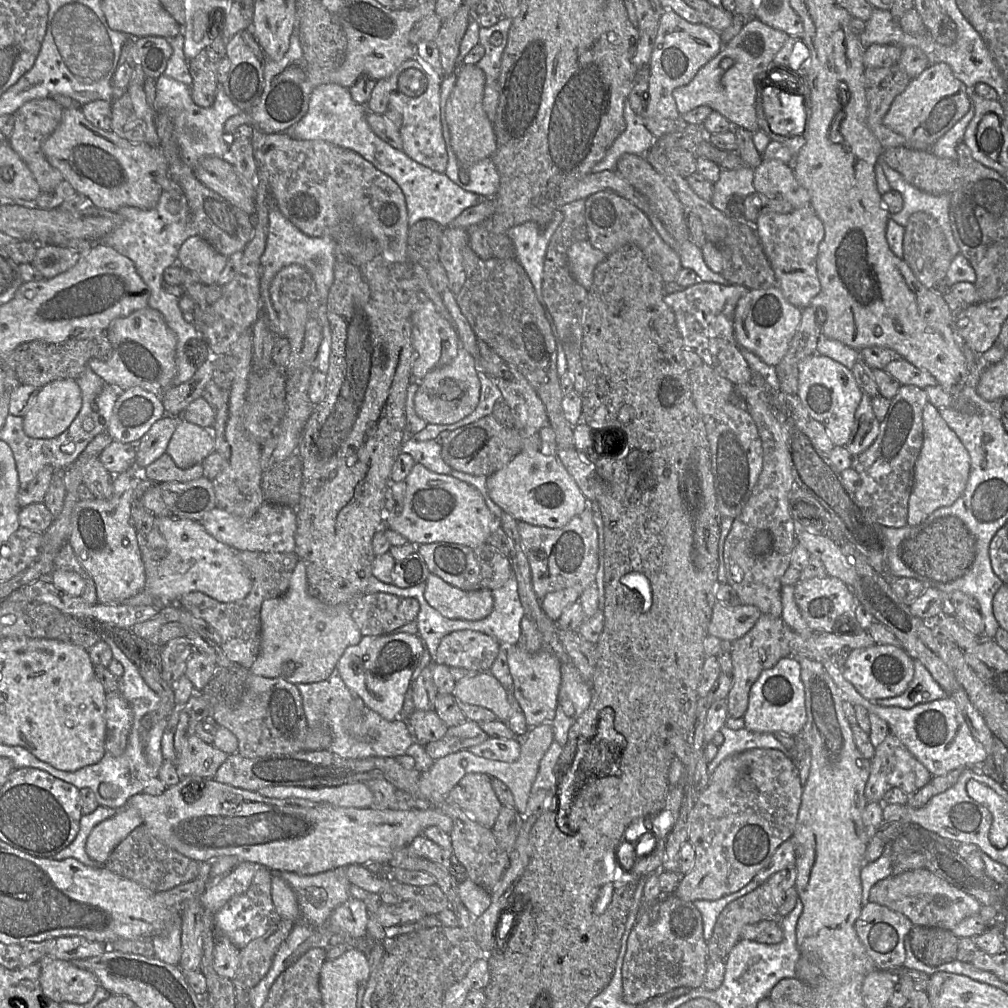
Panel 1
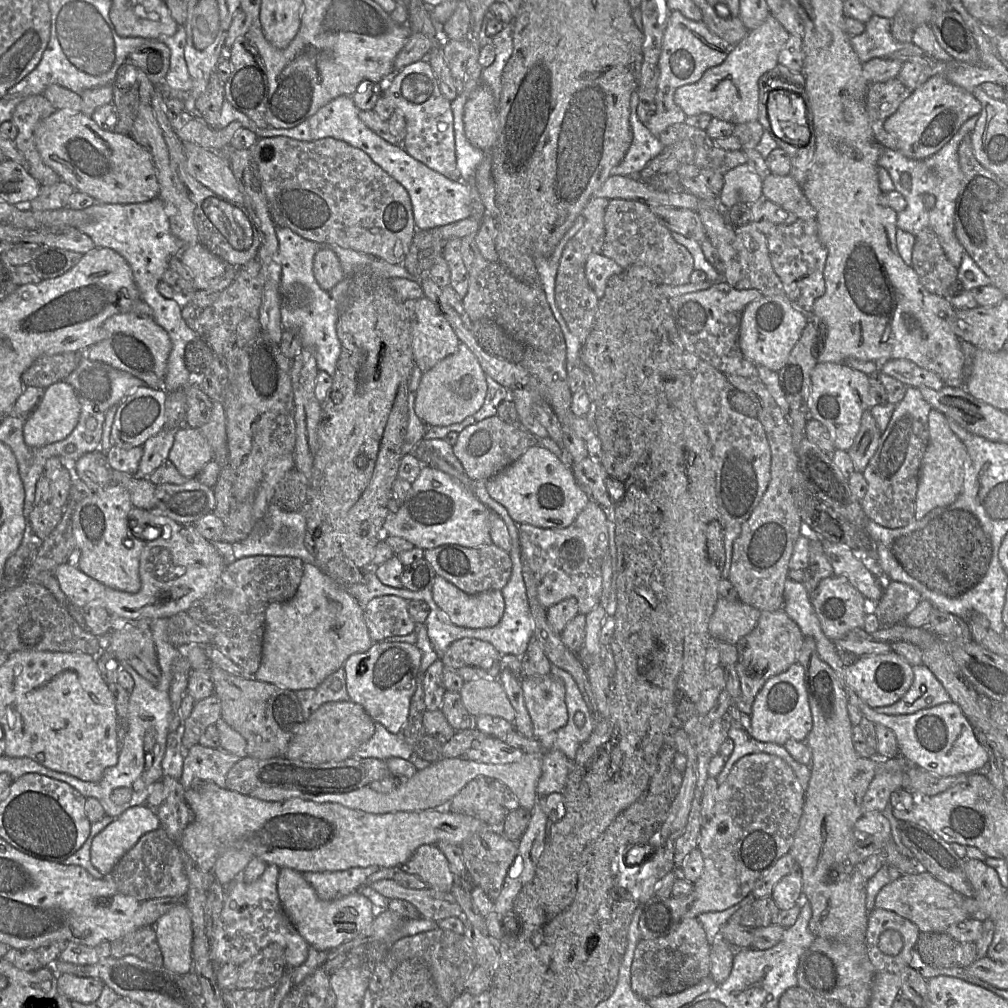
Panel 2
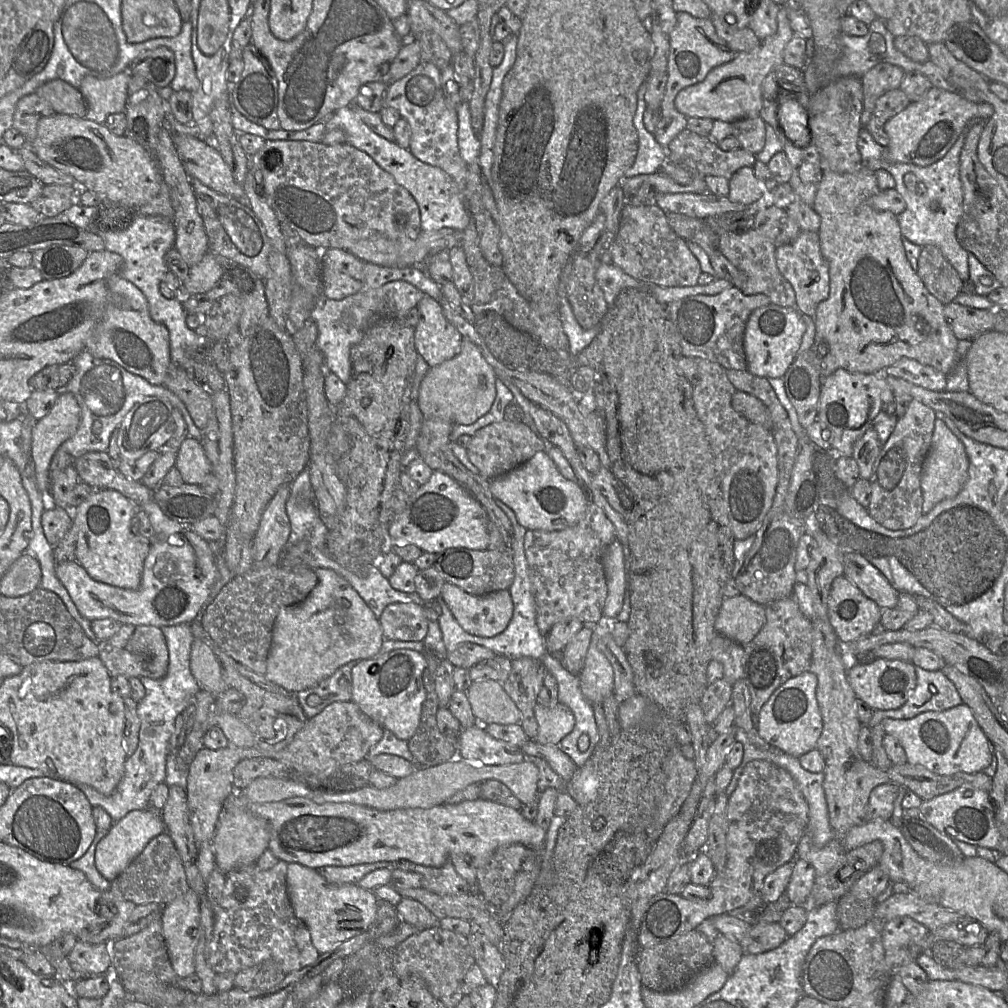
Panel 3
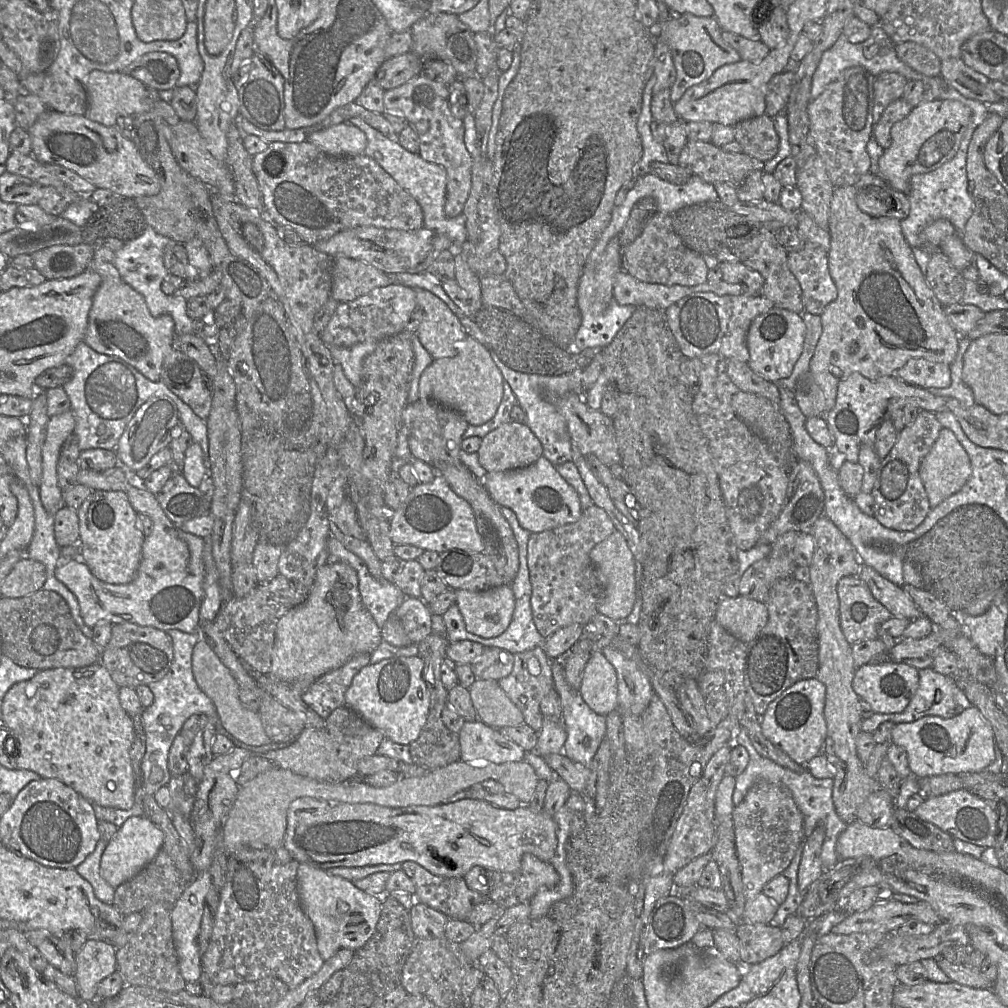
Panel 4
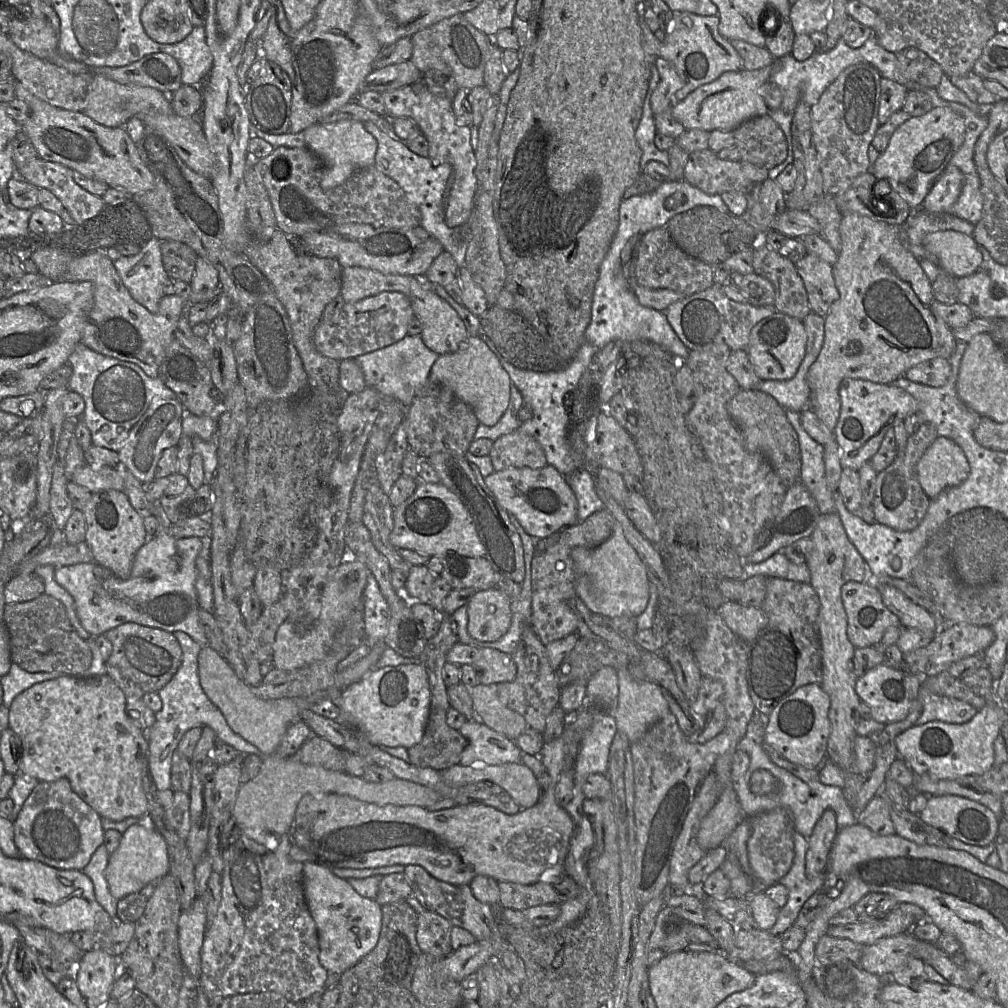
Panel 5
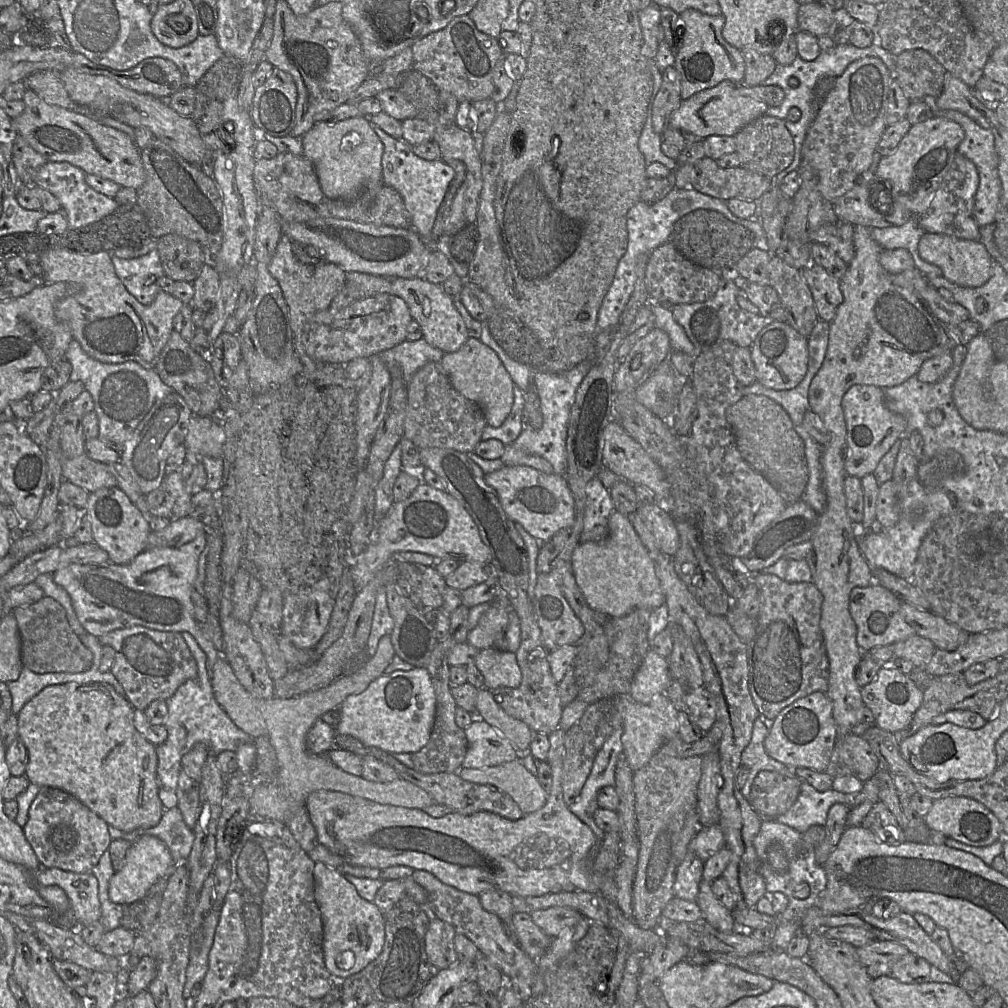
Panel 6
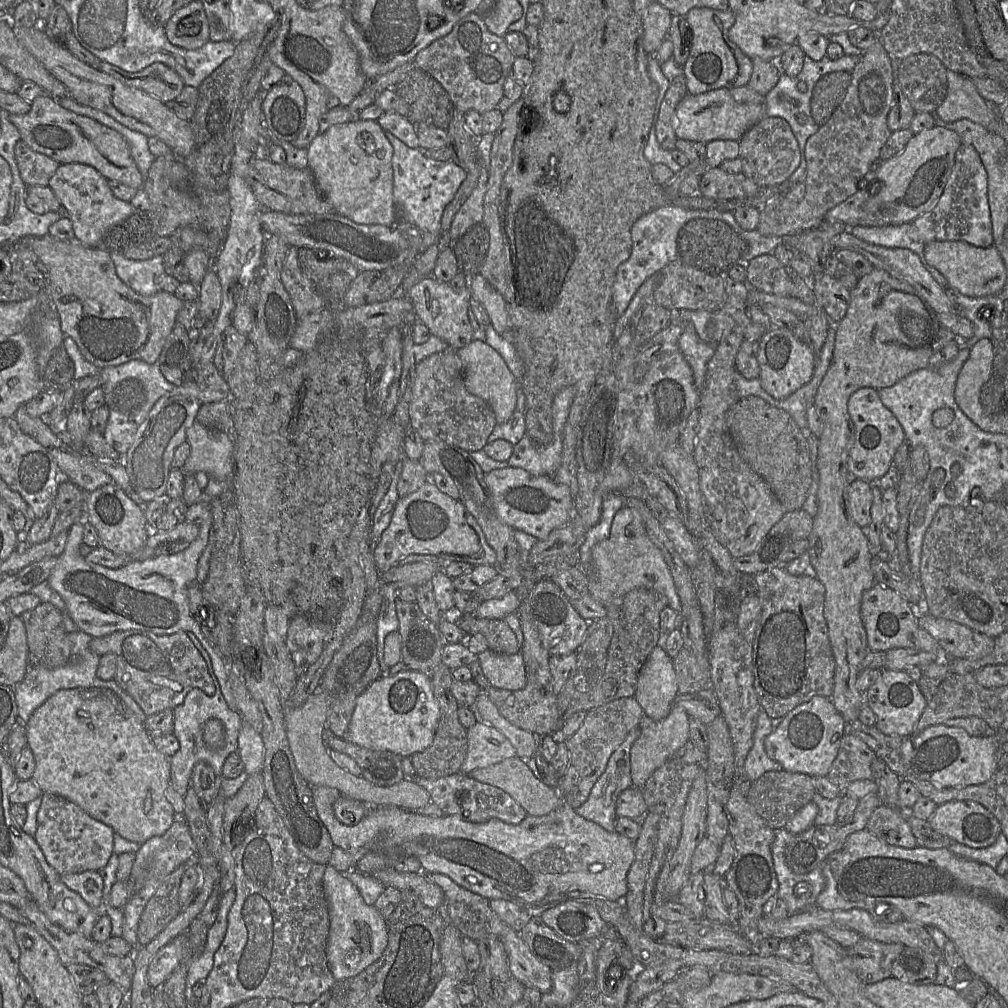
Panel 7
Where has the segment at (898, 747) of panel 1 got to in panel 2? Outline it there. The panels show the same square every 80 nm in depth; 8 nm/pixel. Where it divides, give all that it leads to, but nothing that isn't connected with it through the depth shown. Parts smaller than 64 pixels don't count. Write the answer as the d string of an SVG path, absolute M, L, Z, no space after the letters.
M877 774L870 782L862 801L862 811L883 812L889 805L891 793L902 789L901 775Z

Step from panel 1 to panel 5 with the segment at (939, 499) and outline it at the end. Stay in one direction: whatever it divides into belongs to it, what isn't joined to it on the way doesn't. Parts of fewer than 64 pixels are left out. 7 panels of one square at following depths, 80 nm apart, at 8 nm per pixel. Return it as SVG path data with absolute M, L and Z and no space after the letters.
M938 436L918 461L916 472L922 489L932 500L944 489L964 482L970 473L970 466L963 450L953 440Z

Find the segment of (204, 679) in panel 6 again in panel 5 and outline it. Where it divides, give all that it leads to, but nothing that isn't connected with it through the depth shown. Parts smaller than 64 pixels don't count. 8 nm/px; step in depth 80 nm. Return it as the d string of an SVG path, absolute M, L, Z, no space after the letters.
M176 631L172 633L178 640L182 650L181 664L173 678L158 691L162 708L155 713L155 722L145 733L148 741L148 775L154 790L171 789L172 756L183 735L195 727L210 727L216 734L216 740L233 747L241 755L266 756L254 745L237 735L227 724L222 712L210 701L204 693L198 676L197 658L201 646L187 633Z

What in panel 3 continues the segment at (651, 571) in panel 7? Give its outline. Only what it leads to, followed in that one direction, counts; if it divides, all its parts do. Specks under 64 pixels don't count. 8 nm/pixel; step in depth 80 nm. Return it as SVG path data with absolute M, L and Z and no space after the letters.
M615 539L604 551L603 567L607 584L607 597L602 614L608 619L616 619L624 604L627 590L624 548Z

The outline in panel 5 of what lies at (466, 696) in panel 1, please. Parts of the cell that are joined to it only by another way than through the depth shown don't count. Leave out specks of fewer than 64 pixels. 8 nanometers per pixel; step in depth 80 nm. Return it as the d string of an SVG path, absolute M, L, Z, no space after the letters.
M481 684L471 689L476 719L516 741L528 725L522 715L509 709L499 698L496 684Z

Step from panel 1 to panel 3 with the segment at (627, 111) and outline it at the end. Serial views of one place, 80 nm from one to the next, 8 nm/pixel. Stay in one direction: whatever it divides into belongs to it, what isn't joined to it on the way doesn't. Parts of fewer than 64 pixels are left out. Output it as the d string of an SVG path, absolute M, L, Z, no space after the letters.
M644 82L638 90L637 110L633 118L633 124L638 133L638 152L633 165L625 173L626 178L656 173L669 160L666 149L657 142L644 125L643 115L647 109L646 90Z

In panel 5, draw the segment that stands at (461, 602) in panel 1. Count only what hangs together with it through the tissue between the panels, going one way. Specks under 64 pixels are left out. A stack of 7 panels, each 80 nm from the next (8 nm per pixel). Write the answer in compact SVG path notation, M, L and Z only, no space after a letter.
M499 588L476 591L465 607L472 638L494 642L507 633L512 620L511 599Z

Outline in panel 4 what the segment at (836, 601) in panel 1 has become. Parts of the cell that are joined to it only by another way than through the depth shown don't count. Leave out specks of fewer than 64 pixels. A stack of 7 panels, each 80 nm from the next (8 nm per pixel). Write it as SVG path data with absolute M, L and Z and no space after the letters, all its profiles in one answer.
M846 576L837 584L840 603L840 626L847 642L855 643L878 638L880 625L892 614L871 594L857 576Z

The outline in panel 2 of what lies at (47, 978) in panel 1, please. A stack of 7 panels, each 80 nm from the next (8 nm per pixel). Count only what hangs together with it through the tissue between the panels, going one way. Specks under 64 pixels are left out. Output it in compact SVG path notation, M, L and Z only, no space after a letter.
M56 974L58 992L70 1001L83 1004L95 1002L101 995L104 982L93 977L79 977L72 974Z

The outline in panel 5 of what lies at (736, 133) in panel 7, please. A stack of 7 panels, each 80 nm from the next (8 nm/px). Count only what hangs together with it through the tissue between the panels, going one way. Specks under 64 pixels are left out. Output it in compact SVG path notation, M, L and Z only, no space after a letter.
M772 66L758 70L741 69L725 72L716 80L692 91L682 101L675 102L672 114L685 129L702 129L708 132L733 131L746 120L768 114L769 109L761 90L770 81L772 73Z

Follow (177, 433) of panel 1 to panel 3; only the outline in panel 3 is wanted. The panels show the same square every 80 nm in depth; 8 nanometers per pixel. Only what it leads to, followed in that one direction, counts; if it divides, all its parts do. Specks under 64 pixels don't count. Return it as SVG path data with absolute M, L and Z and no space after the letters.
M188 436L176 452L175 466L184 483L199 485L211 472L211 464L201 441Z

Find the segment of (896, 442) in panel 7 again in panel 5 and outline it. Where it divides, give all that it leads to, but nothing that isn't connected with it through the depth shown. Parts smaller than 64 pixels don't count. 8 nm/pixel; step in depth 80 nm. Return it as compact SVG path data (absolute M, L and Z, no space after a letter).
M846 378L840 384L839 395L841 409L834 438L840 447L842 467L857 471L878 451L887 430L893 428L894 420L904 420L918 411L915 398L895 383Z

